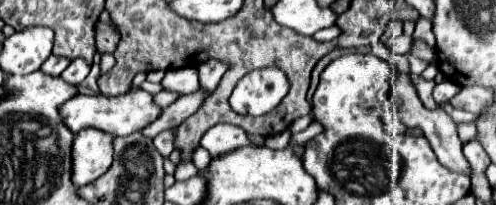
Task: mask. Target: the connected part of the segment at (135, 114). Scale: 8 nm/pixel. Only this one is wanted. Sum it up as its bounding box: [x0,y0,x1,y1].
[60,89,160,137]

